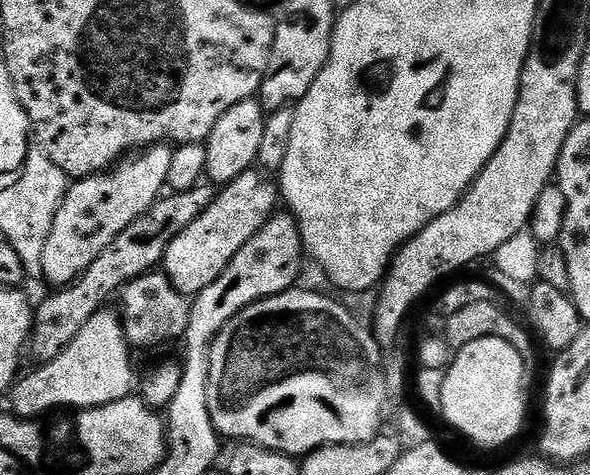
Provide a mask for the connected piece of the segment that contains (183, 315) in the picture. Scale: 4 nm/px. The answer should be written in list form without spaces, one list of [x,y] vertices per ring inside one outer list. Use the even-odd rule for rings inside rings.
[[[148,273],[125,284],[118,292],[117,303],[118,299],[117,314],[123,320],[123,332],[127,334],[127,342],[132,348],[163,347],[174,339],[175,342],[182,340],[187,331],[191,312],[188,296],[173,289],[162,273]]]

